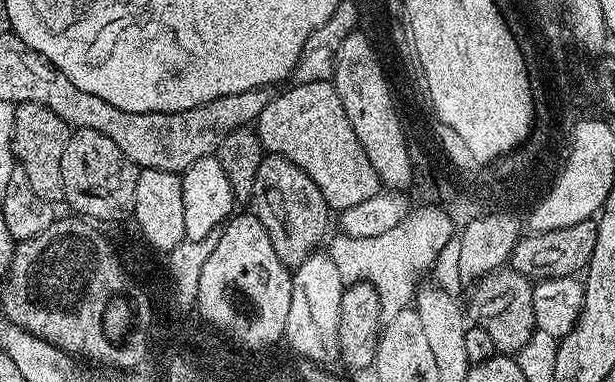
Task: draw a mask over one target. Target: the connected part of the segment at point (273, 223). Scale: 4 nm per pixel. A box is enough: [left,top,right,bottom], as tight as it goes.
[251,154,331,268]

